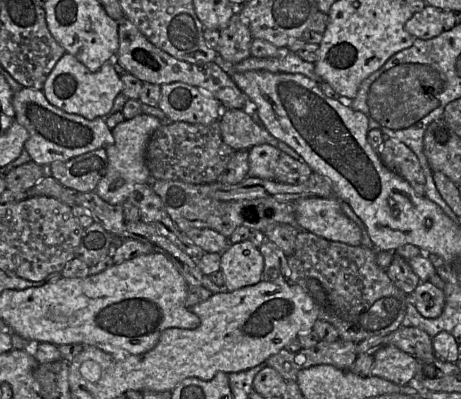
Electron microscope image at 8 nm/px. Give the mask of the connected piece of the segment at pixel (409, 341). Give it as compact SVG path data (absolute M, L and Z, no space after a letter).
M402 324L383 339L383 346L393 345L416 358L435 355L432 338L418 327L403 326Z

